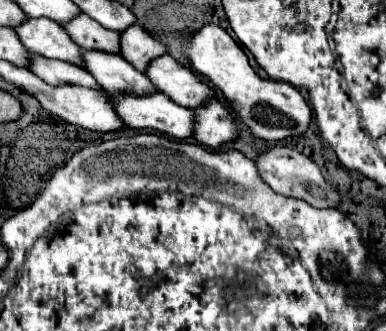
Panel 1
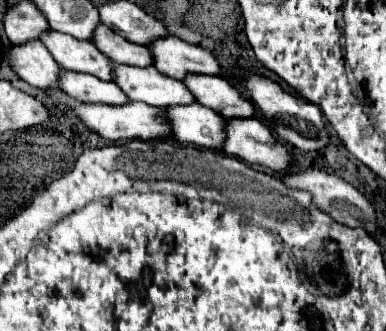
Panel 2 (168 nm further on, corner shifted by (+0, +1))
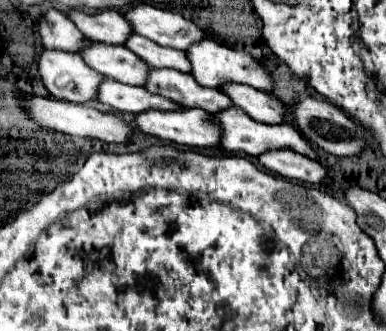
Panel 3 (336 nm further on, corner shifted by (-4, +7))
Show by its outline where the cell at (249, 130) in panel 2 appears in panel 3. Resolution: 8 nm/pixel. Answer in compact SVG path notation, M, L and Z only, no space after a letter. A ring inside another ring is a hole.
M280 149L280 151L268 151L264 155L258 157L260 163L286 177L286 179L292 179L292 181L298 181L298 183L308 183L308 185L320 185L326 181L328 173L324 171L324 167L318 163L318 161L312 161L292 149Z

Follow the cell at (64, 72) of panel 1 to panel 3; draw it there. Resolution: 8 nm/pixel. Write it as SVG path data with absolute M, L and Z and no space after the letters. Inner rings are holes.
M104 79L100 85L100 103L110 105L112 109L120 113L130 113L130 115L140 115L148 109L160 109L160 111L172 111L172 109L182 109L172 99L148 93L144 87L132 87L118 83L114 79Z

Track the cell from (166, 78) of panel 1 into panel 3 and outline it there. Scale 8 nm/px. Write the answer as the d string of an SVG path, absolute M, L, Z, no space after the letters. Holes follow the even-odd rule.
M224 85L222 91L232 99L234 105L244 109L252 119L260 123L282 123L286 115L286 107L280 99L270 93L252 89L248 85Z

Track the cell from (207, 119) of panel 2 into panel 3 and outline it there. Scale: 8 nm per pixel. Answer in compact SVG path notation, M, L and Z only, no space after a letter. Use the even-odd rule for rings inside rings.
M230 107L222 113L212 115L220 127L222 127L222 147L226 151L244 151L252 157L258 157L260 153L272 151L272 149L294 149L300 155L306 155L310 159L316 159L324 165L324 159L320 159L320 155L316 153L316 149L302 137L302 133L298 133L290 123L280 123L280 125L266 125L266 123L258 123L254 121L248 113L244 113L240 107Z

